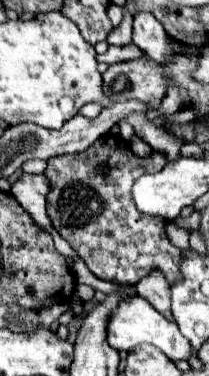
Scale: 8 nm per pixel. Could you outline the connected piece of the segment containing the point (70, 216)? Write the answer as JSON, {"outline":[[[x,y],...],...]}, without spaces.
{"outline":[[[100,138],[86,152],[54,156],[48,160],[46,178],[52,188],[46,196],[46,212],[58,234],[78,252],[90,272],[114,284],[138,284],[152,268],[160,268],[168,284],[180,276],[182,252],[166,236],[166,220],[144,216],[132,200],[132,184],[144,172],[158,172],[166,164],[162,152],[138,158],[122,138]]]}

